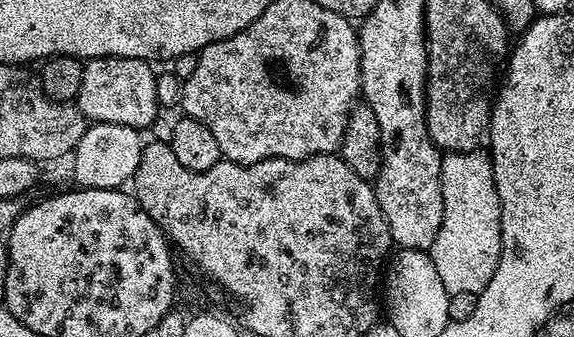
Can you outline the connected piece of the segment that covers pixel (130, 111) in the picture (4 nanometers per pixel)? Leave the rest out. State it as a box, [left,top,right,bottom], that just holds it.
[76,57,160,131]

